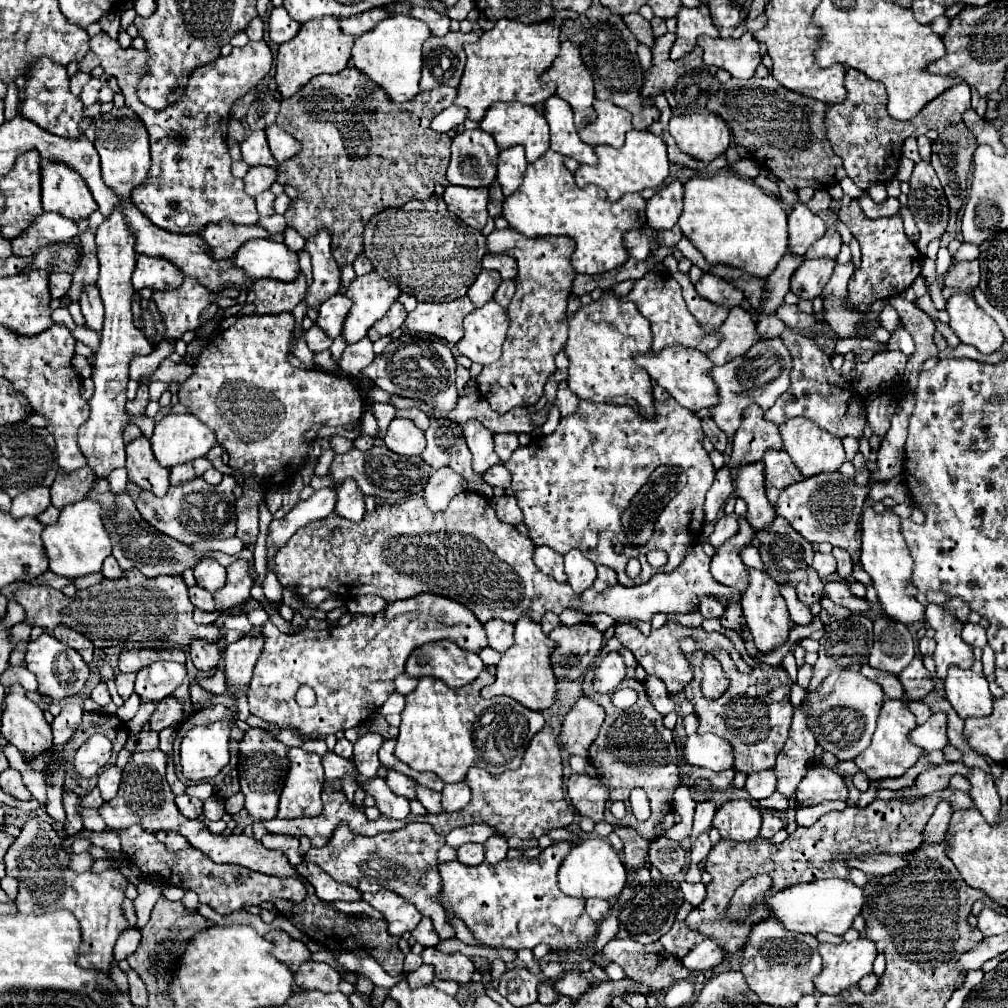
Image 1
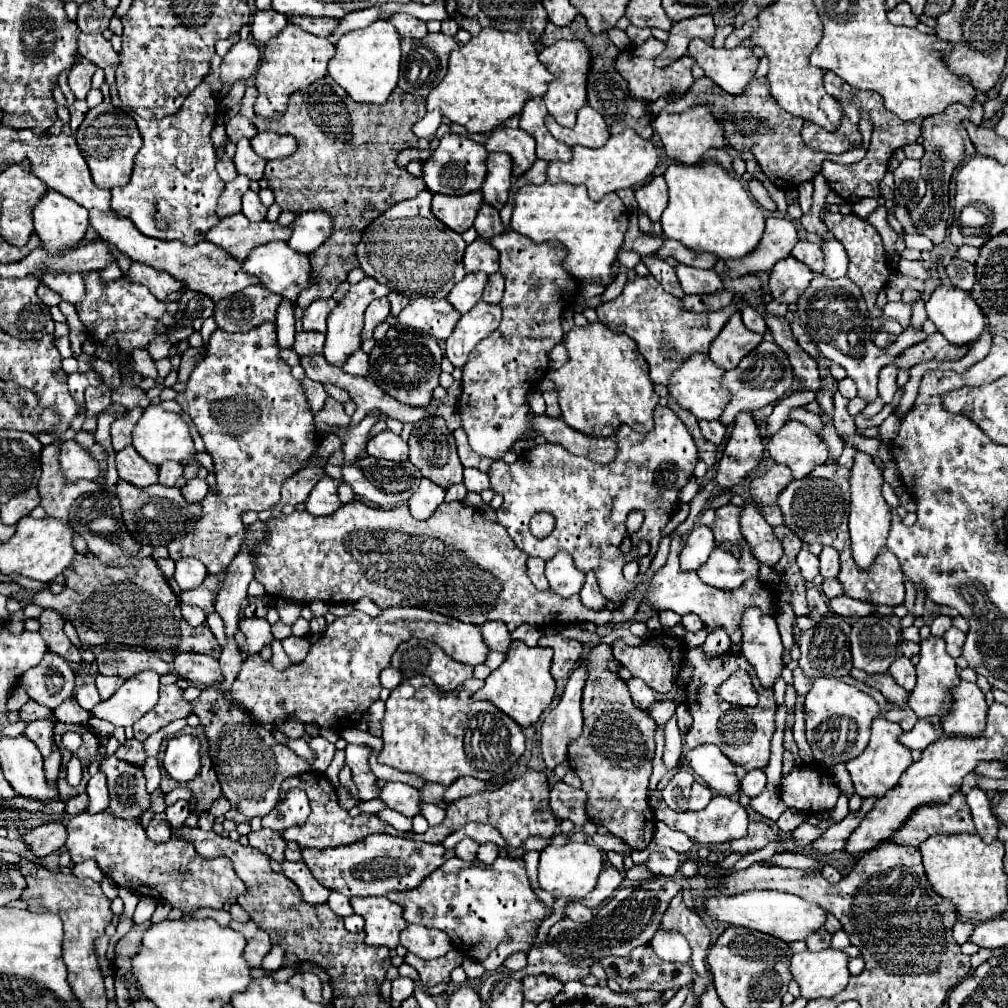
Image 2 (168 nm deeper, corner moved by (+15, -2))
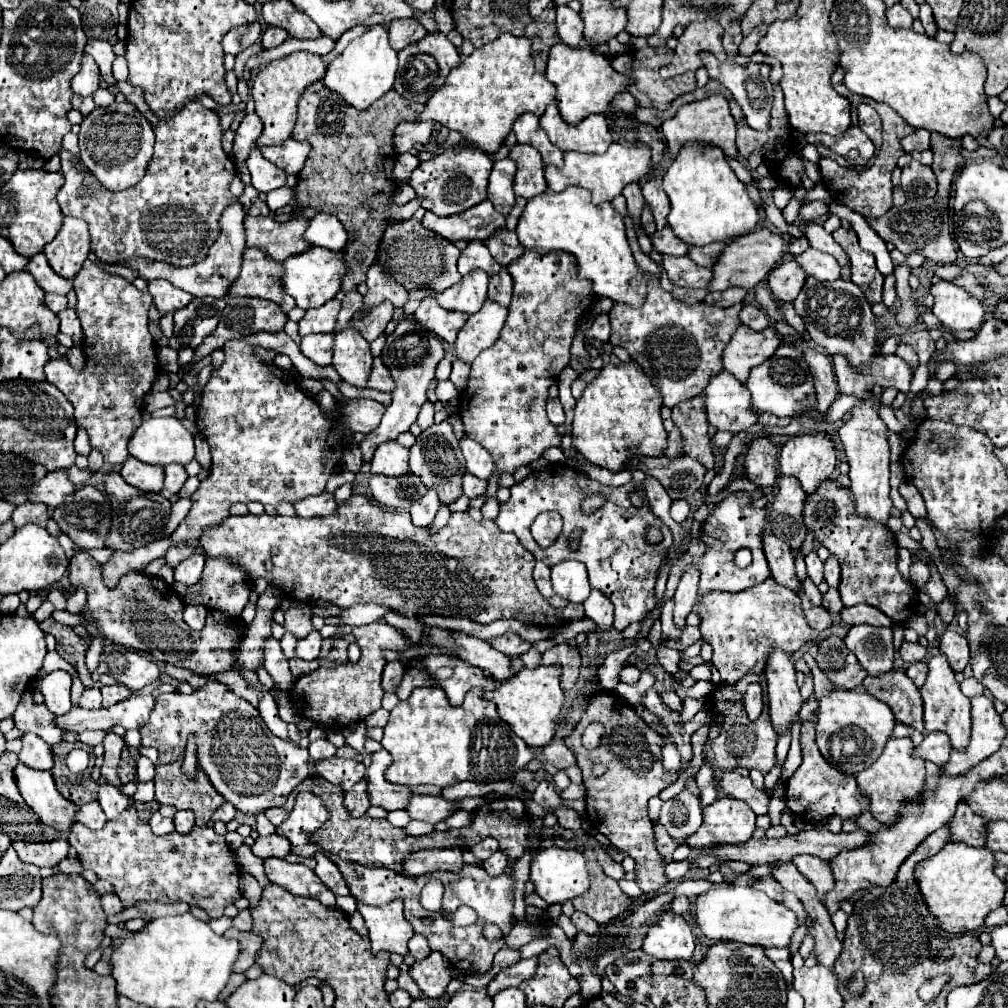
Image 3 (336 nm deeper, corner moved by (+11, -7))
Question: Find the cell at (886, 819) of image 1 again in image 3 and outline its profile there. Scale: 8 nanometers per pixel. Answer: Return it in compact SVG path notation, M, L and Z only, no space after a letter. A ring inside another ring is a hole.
M966 802L958 804L956 816L950 822L952 842L966 842L970 846L982 848L986 844L986 820L970 810Z

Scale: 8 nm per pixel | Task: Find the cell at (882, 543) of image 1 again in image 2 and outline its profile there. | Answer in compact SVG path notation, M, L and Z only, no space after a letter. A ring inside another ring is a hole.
M862 451L856 453L854 457L854 467L850 471L850 491L852 491L852 499L850 499L850 539L852 539L852 557L854 563L862 569L868 571L874 563L874 559L878 557L880 549L886 547L886 539L888 539L888 531L890 531L890 521L892 521L892 513L888 503L884 501L880 487L884 483L882 479L882 471L874 465L874 459Z

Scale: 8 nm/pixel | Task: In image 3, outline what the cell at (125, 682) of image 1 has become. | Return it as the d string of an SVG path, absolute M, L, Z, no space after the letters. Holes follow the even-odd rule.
M122 684L102 686L102 696L104 696L104 708L108 708L108 706L114 706L114 704L126 700L130 696L130 690L124 688Z

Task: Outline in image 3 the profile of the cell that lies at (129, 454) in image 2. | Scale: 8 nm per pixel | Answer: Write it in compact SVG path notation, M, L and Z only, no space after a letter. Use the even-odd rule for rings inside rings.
M130 456L124 462L120 474L128 484L140 488L142 492L160 492L162 490L164 472L160 466L150 466L150 464L144 464Z

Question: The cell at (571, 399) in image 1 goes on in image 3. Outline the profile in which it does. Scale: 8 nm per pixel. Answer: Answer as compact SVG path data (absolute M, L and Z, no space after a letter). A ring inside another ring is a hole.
M548 398L546 402L546 412L548 412L548 418L554 426L560 426L564 424L564 410L562 410L562 404L558 398Z

